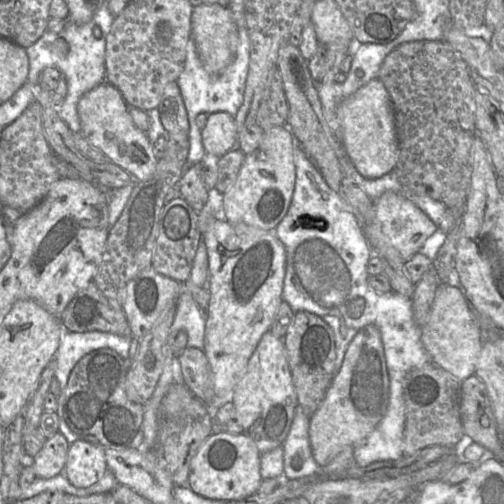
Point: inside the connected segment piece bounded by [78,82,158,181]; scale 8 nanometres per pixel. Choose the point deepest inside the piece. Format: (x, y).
(106, 123)

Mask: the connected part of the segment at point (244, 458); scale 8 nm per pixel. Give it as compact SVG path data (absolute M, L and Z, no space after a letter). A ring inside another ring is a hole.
M214 431L191 461L188 486L198 495L212 500L240 501L253 494L262 482L261 453L246 434Z

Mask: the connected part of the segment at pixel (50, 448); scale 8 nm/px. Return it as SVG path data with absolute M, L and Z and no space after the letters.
M60 432L47 438L41 450L32 458L36 478L49 479L61 473L69 446Z

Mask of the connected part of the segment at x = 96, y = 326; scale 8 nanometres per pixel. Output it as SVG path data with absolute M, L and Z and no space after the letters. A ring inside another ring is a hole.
M95 283L88 284L71 299L60 314L60 322L64 331L102 331L133 337L122 308L112 306Z

